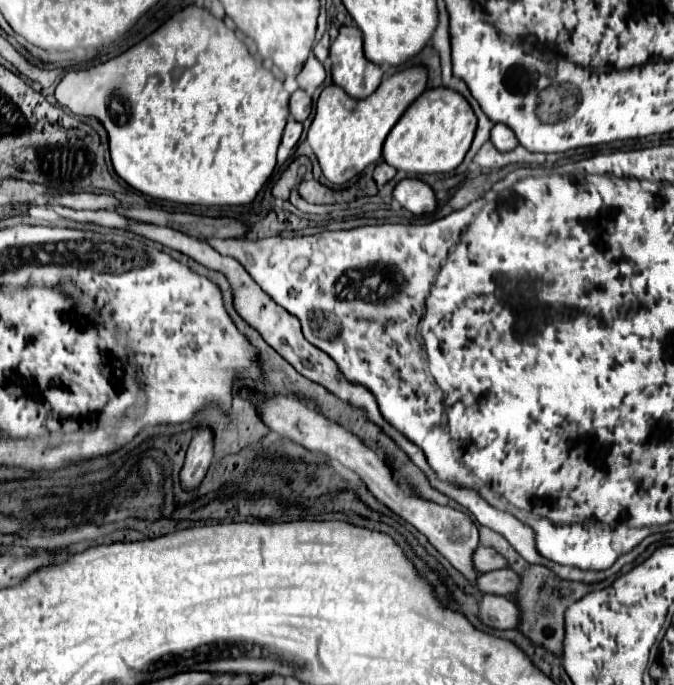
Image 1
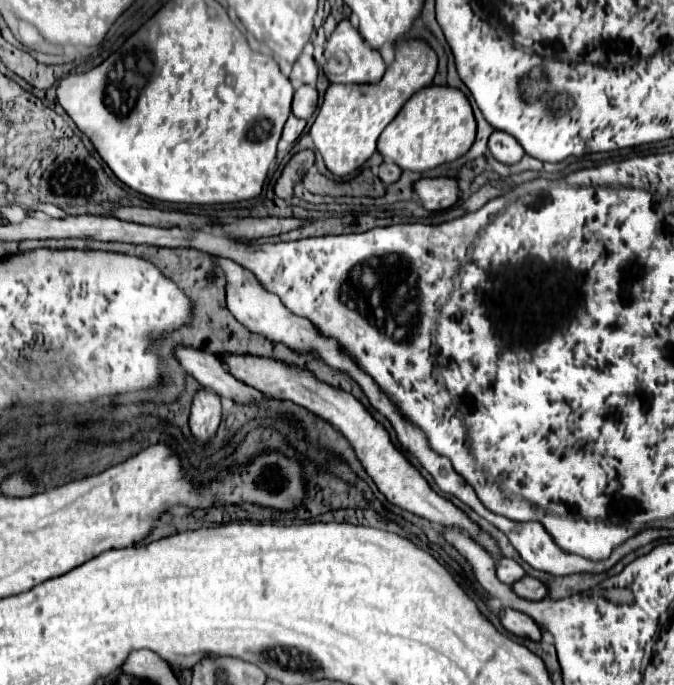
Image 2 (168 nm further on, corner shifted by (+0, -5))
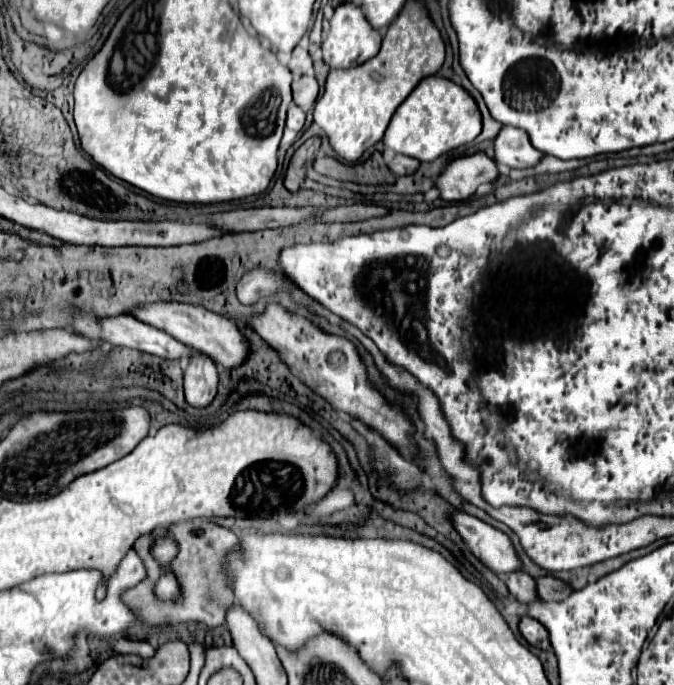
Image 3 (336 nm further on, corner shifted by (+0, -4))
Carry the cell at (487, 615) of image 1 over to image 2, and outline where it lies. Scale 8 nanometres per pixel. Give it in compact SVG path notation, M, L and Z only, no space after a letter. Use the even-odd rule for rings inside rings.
M509 608L509 610L505 610L505 616L501 618L501 622L511 634L515 634L519 638L529 638L535 642L541 640L541 628L523 612Z

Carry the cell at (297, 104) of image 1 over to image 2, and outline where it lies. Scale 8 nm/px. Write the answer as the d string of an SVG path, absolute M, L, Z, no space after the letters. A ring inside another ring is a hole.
M303 84L293 96L293 114L297 118L311 118L317 108L317 88L313 84Z

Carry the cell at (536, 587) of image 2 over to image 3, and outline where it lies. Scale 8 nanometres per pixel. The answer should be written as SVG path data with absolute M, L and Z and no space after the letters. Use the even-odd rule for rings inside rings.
M551 575L537 579L537 597L539 597L541 601L561 601L561 599L565 599L571 591L573 591L573 589L571 589L567 583L563 583L561 579L555 579L555 577L551 577Z

